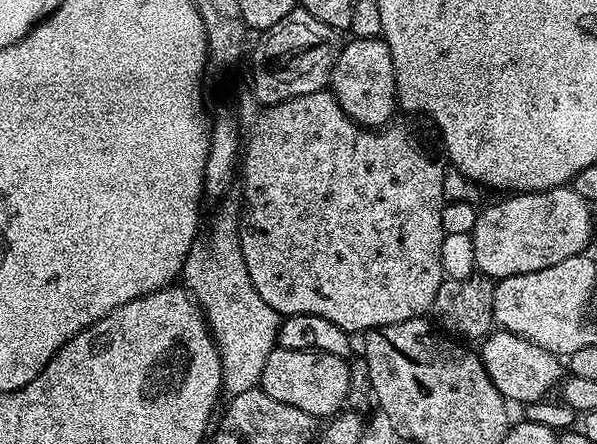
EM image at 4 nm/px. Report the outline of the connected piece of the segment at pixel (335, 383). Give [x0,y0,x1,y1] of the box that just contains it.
[259,346,350,418]

